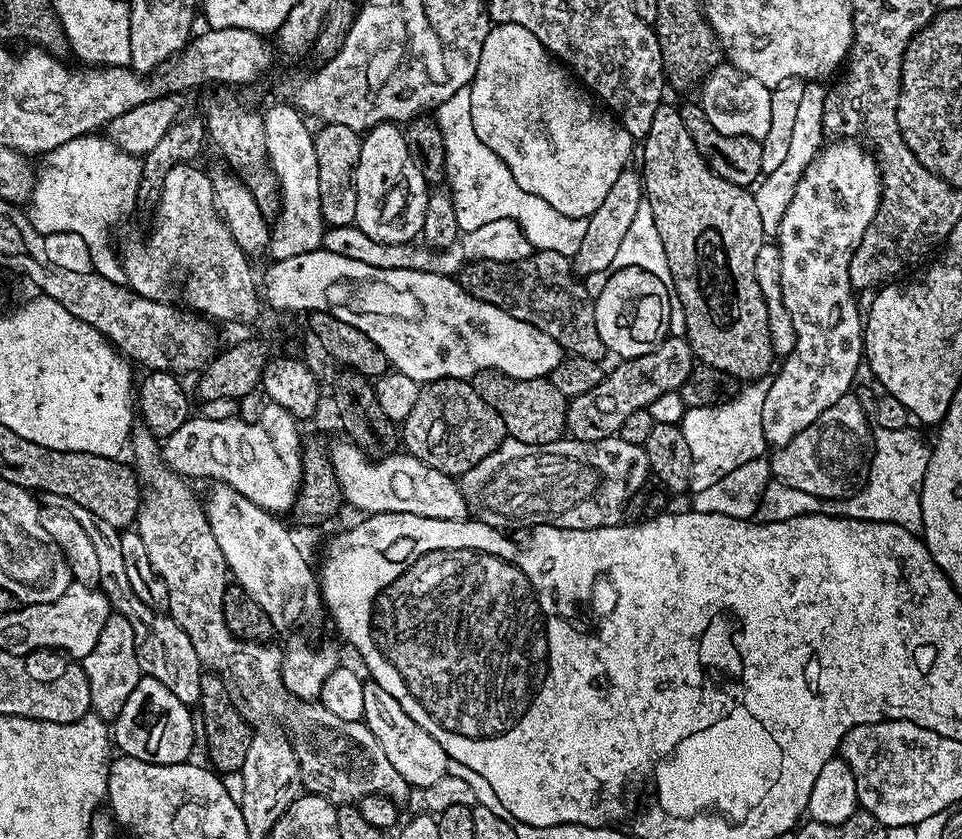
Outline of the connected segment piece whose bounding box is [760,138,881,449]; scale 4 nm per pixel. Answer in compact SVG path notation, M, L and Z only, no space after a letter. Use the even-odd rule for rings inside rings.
M840 138L835 142L828 142L823 145L810 164L806 166L804 176L797 183L797 189L794 190L790 206L787 207L786 214L782 217L781 226L774 237L774 243L780 249L780 289L782 290L782 302L786 306L786 314L790 314L790 322L794 326L796 345L789 356L783 357L782 363L784 365L781 366L780 373L778 373L778 368L778 371L771 377L768 384L766 398L760 401L760 434L765 445L771 446L773 449L786 446L786 442L790 442L799 432L806 430L806 426L810 426L810 422L814 422L814 418L818 418L818 414L822 414L822 410L834 406L834 402L838 402L838 398L849 395L853 391L852 379L855 378L856 371L862 368L862 357L864 354L862 312L861 309L860 312L856 309L856 300L852 297L854 289L850 282L848 271L850 270L850 258L854 254L858 242L862 240L862 234L866 234L866 226L870 226L870 222L874 220L874 214L880 208L881 187L880 165L876 163L875 155L863 143L860 143L861 145L856 143L860 142L852 138Z

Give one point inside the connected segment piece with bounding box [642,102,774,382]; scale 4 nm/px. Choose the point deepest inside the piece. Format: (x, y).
(711, 230)

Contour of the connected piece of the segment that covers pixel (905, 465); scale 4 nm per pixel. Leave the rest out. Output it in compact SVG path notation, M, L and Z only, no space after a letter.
M909 426L902 430L875 429L870 441L870 463L866 468L864 489L862 484L859 490L853 491L847 498L831 501L831 515L848 516L852 520L873 520L875 524L890 522L911 532L923 533L920 491L932 450L929 441L924 441L914 428Z

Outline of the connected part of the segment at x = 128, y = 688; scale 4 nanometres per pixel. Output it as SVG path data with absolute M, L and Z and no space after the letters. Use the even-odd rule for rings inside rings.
M119 614L109 616L106 626L102 626L102 634L98 634L94 650L84 656L82 663L90 682L91 711L105 722L115 721L122 706L126 706L126 698L134 694L134 686L138 686L142 675L136 657L136 635L132 623Z

